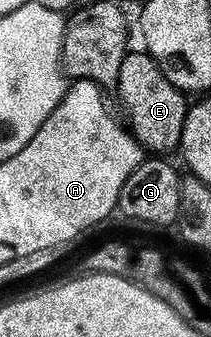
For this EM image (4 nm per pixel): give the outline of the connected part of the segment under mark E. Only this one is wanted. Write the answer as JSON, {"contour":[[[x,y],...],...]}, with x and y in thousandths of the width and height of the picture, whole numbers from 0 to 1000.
{"contour":[[[687,148],[602,151],[588,184],[569,184],[569,243],[550,273],[597,318],[607,377],[678,442],[711,457],[806,457],[863,424],[872,350],[891,318],[886,276],[853,270],[777,220],[768,199]]]}

